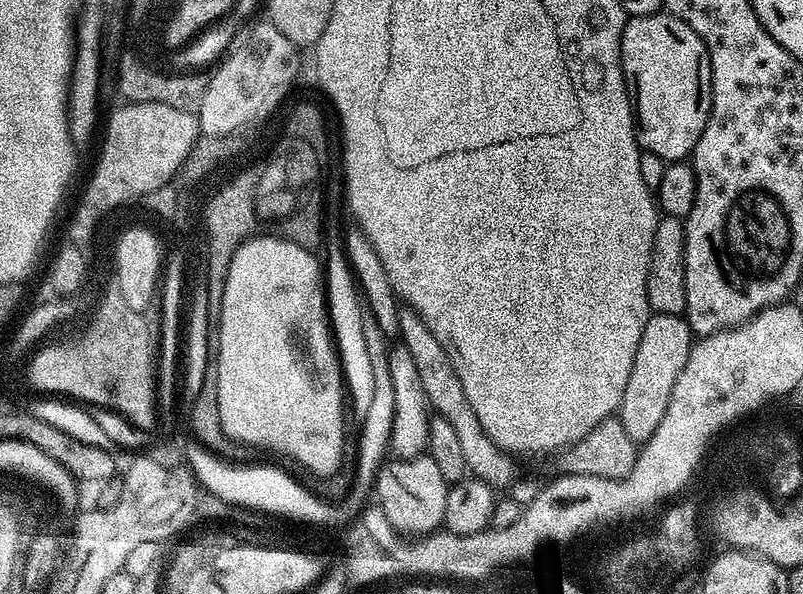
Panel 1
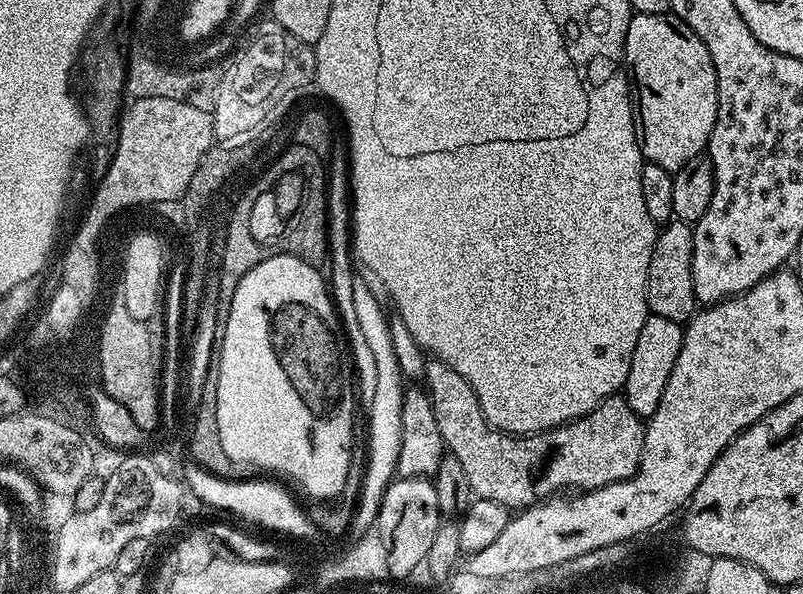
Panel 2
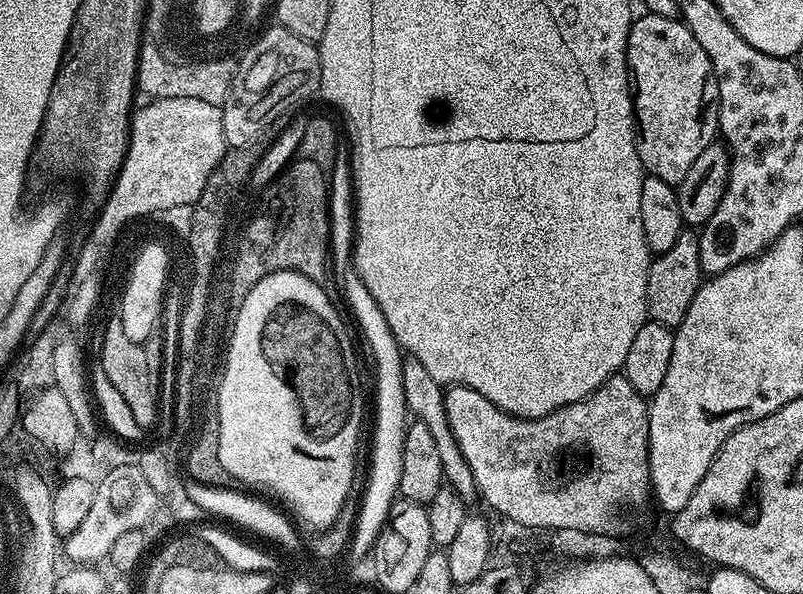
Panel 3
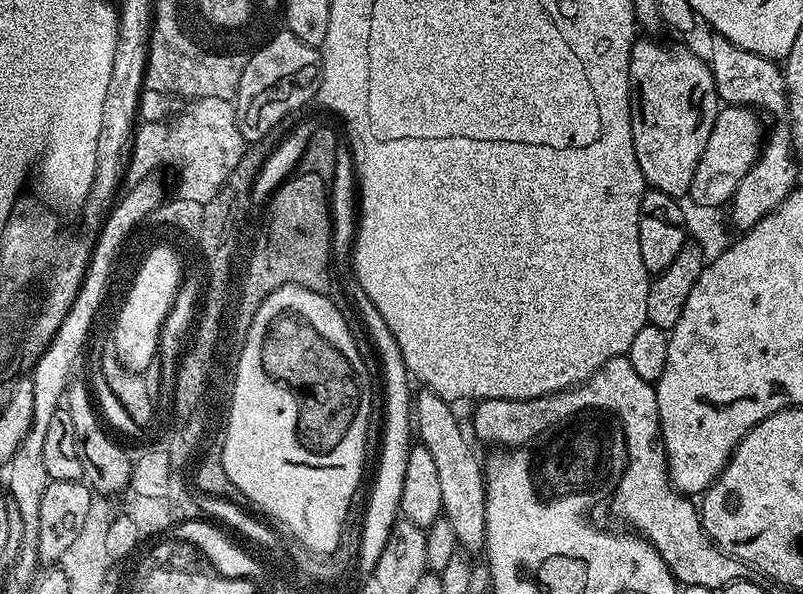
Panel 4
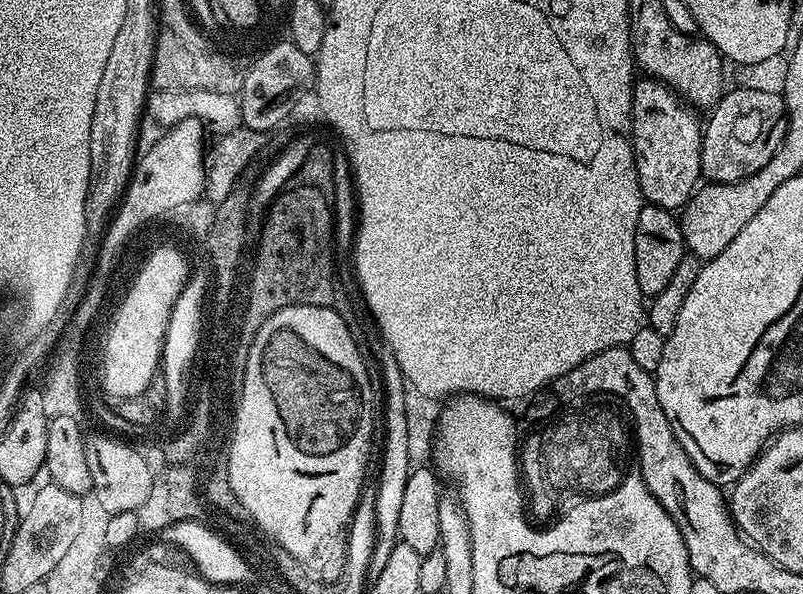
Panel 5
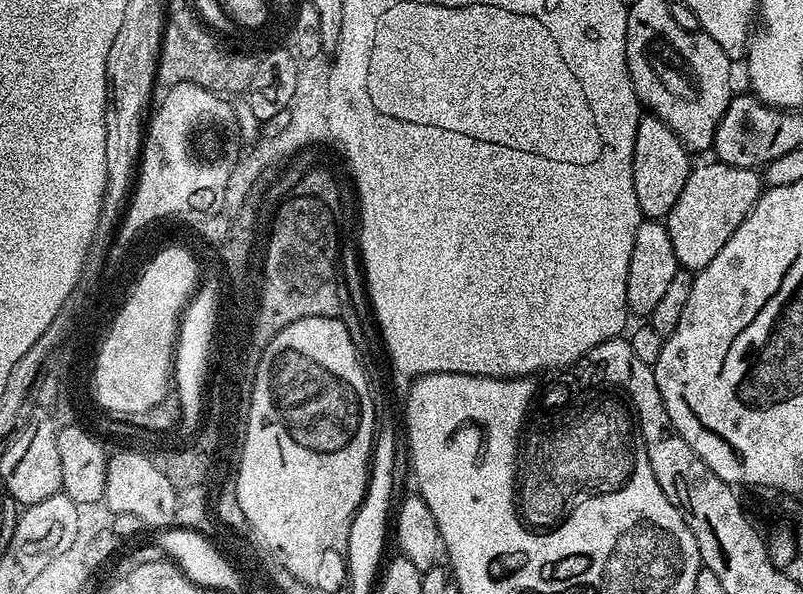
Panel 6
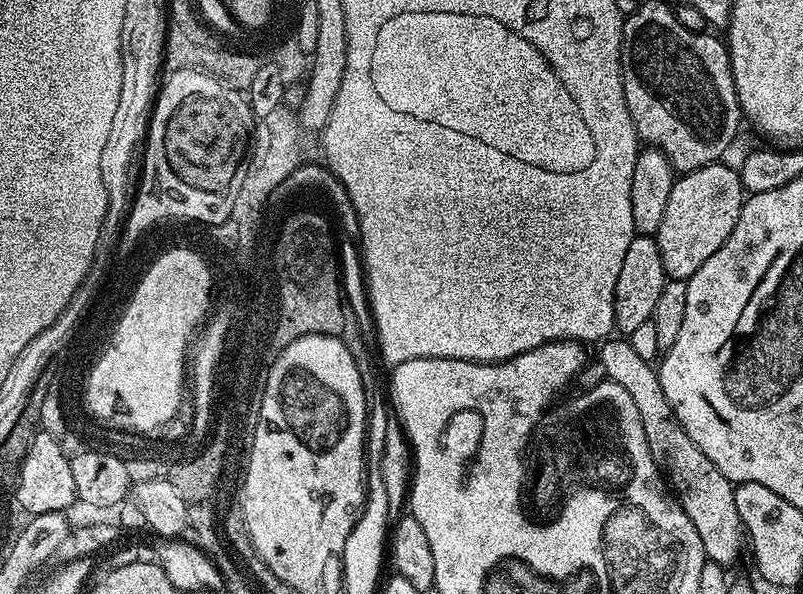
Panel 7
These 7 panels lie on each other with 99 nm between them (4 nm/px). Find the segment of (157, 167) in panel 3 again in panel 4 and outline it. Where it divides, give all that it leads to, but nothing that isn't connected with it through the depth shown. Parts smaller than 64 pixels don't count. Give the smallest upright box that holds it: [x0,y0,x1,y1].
[128,97,248,200]

